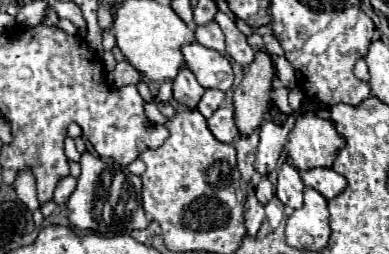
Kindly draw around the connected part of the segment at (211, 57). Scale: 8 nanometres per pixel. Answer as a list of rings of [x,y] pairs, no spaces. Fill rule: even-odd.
[[[198,42],[184,44],[180,48],[186,68],[196,76],[200,86],[204,88],[218,88],[222,92],[230,90],[234,74],[228,58],[224,58],[220,52],[206,48]]]

